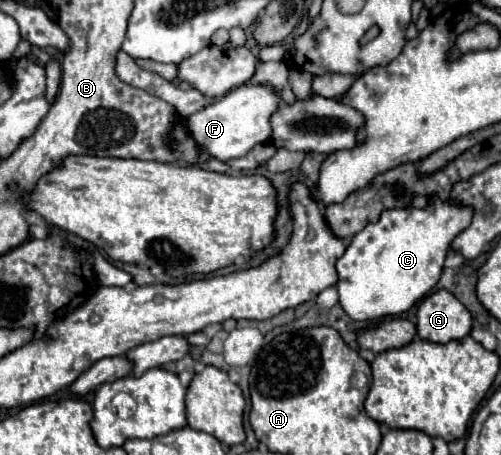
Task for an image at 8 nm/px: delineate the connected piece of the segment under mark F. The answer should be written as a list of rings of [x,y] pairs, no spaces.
[[[239,86],[217,102],[181,120],[201,150],[207,150],[211,158],[227,162],[231,158],[245,156],[253,146],[263,144],[271,138],[269,116],[277,110],[277,106],[279,98],[269,86]]]

